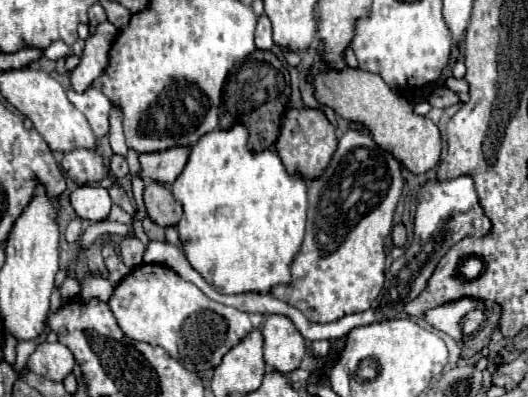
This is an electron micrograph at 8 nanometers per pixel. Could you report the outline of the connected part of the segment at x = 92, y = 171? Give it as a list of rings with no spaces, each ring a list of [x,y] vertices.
[[[77,148],[63,152],[61,168],[75,184],[101,182],[105,176],[109,176],[105,158],[99,148]]]

